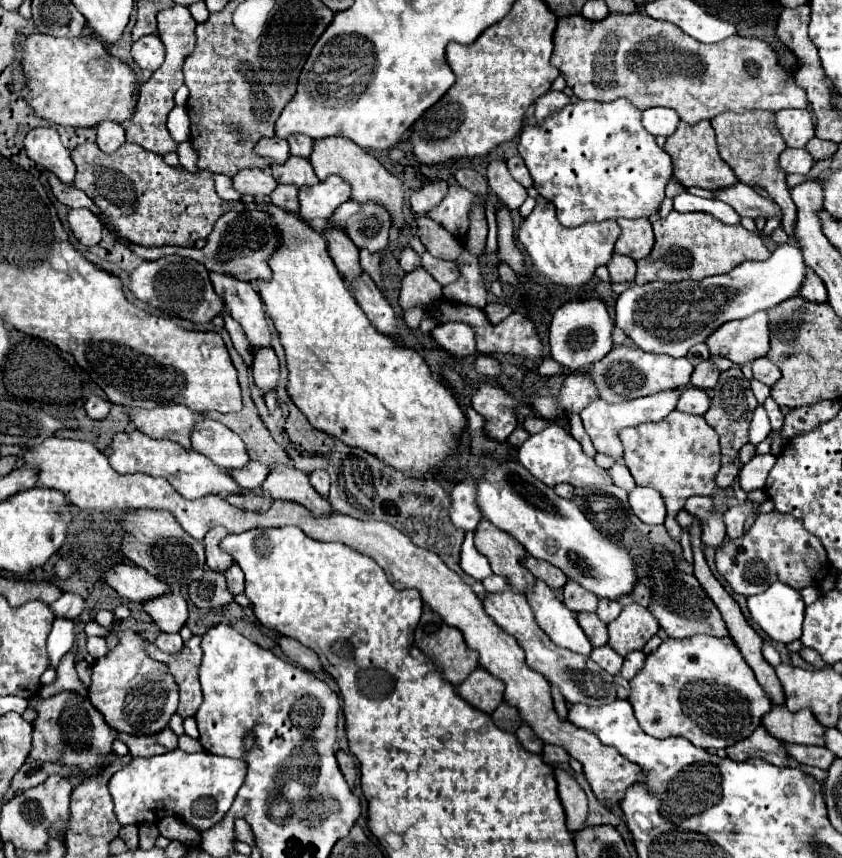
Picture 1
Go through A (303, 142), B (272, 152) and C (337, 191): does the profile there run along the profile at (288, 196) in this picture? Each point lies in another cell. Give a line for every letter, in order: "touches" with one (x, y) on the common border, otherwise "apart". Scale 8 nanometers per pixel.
A: apart
B: apart
C: touches (298, 198)

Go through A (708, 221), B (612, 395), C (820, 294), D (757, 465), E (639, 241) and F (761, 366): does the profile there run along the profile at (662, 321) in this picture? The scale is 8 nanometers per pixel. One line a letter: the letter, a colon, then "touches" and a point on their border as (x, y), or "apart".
A: touches (705, 277)
B: touches (657, 353)
C: touches (802, 280)
D: apart
E: apart
F: apart

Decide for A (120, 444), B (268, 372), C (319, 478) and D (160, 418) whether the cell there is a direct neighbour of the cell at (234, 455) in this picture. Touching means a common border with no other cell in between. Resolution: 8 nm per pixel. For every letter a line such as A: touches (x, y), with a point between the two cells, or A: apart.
A: touches (208, 459)
B: apart
C: apart
D: touches (190, 433)

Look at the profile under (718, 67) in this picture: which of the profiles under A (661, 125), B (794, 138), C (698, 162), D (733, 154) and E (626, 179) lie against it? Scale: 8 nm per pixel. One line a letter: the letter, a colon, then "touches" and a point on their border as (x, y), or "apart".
A: touches (664, 107)
B: touches (791, 108)
C: touches (696, 122)
D: touches (743, 111)
E: touches (613, 101)

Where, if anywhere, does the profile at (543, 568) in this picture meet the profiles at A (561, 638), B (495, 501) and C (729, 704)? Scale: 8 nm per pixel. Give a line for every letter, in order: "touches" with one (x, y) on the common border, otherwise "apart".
A: touches (546, 583)
B: touches (550, 563)
C: apart

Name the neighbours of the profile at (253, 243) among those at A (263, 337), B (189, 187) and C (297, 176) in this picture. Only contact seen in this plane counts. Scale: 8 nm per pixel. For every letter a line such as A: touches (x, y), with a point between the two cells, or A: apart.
A: touches (230, 275)
B: touches (152, 246)
C: apart

